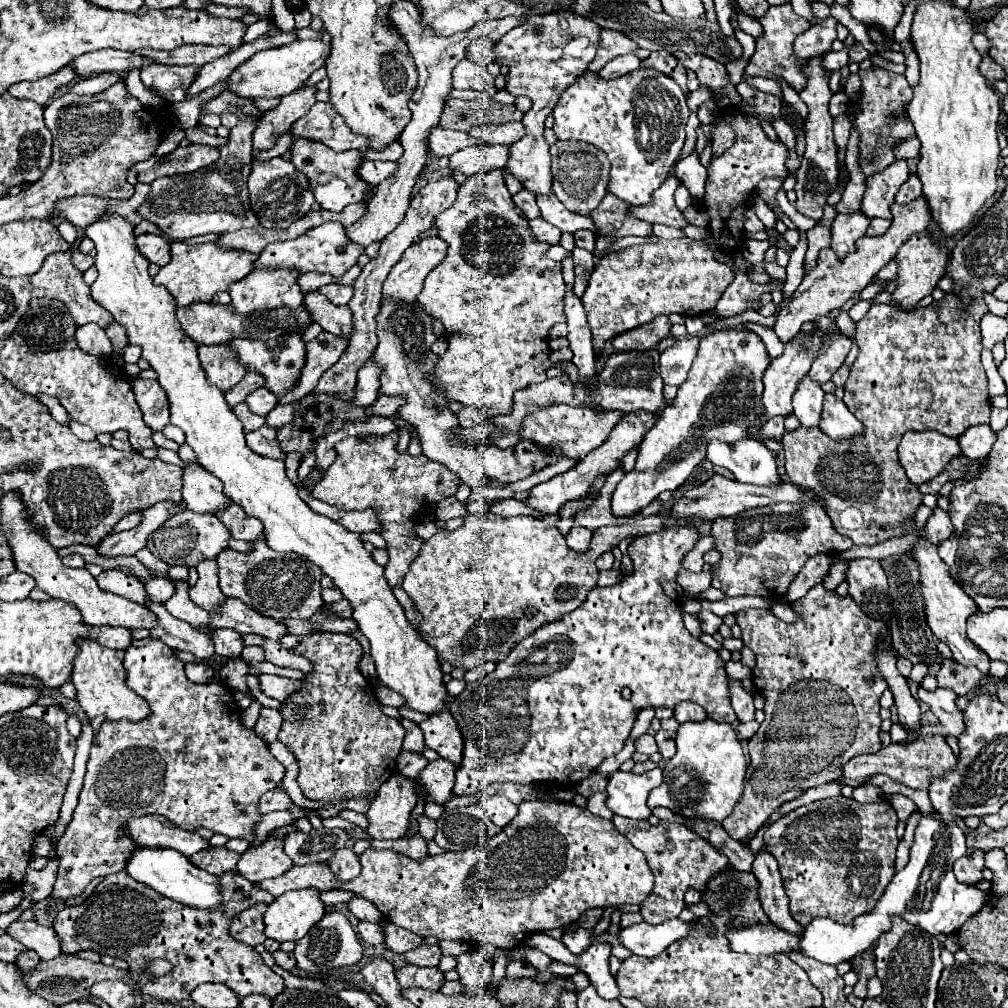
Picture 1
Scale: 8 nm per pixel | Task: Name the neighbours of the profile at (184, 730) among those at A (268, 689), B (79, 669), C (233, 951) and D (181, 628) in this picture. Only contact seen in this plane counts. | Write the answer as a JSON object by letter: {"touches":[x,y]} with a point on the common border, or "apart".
{"A":"apart","B":{"touches":[135,692]},"C":{"touches":[113,873]},"D":{"touches":[165,643]}}

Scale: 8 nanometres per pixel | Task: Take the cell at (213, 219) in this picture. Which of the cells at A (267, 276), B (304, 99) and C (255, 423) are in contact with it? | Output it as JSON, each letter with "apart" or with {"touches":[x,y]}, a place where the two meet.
{"A":"apart","B":{"touches":[252,134]},"C":"apart"}

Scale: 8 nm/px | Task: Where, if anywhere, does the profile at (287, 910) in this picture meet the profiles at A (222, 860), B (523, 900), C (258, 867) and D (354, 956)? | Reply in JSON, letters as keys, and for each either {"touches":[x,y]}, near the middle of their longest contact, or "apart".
{"A":"apart","B":{"touches":[299,889]},"C":"apart","D":{"touches":[311,927]}}

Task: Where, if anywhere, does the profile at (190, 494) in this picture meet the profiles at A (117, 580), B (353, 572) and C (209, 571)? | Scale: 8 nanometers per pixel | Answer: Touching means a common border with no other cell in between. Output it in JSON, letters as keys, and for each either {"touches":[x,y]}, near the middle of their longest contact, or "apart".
{"A":"apart","B":{"touches":[216,477]},"C":"apart"}

